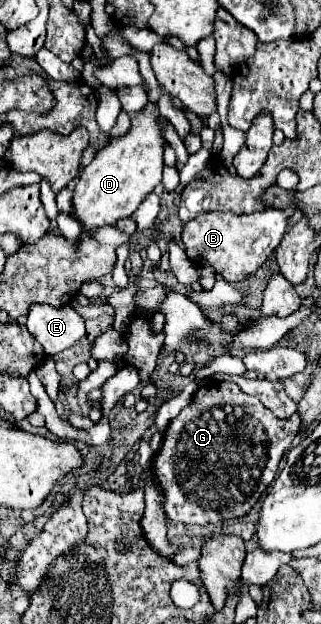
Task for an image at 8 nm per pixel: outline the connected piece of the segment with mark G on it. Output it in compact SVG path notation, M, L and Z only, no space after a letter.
M209 381L199 387L193 401L169 423L163 445L153 457L153 473L165 495L165 515L175 523L217 525L225 519L243 517L271 485L283 453L301 431L299 415L289 419L275 417L257 397L243 393L235 383Z

